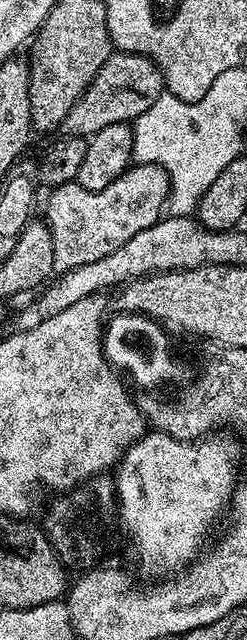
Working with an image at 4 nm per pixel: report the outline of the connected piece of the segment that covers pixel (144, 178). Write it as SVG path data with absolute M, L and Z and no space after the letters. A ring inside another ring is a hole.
M137 163L124 171L107 189L88 191L76 183L64 183L48 192L49 200L45 203L44 222L49 224L49 232L53 238L53 269L64 273L79 269L79 265L91 265L91 261L99 261L107 257L107 253L115 253L119 245L127 245L135 233L155 225L163 215L163 204L169 198L169 174L158 163Z

